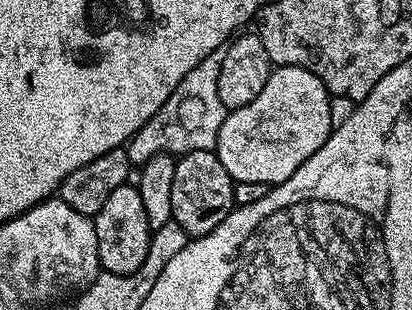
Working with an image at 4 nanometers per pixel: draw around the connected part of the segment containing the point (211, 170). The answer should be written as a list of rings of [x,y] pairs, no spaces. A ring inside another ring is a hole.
[[[205,148],[184,152],[175,159],[174,165],[176,175],[172,177],[173,223],[178,223],[190,238],[216,230],[216,226],[220,226],[220,222],[224,222],[224,218],[228,218],[228,214],[236,207],[236,181],[228,174],[228,170],[224,170],[217,151]]]

